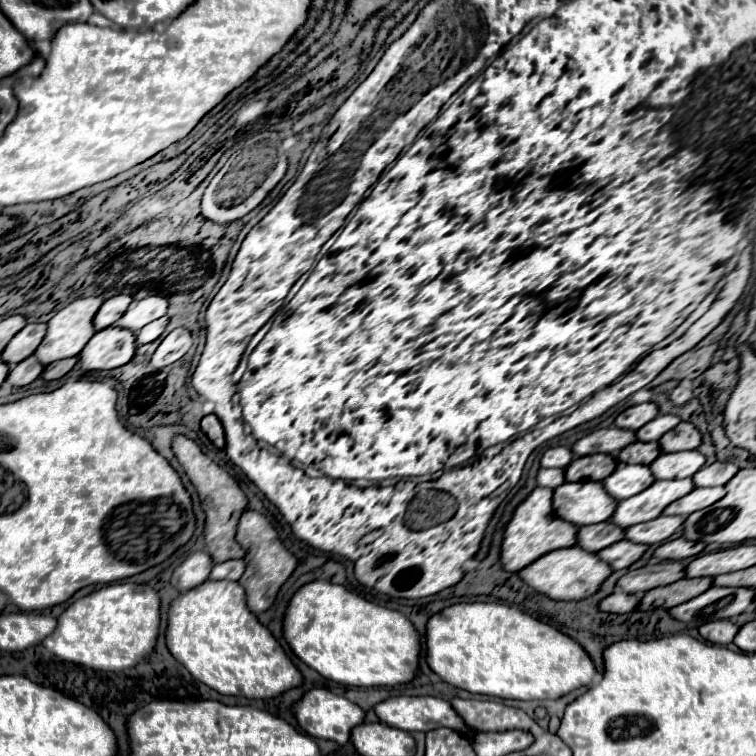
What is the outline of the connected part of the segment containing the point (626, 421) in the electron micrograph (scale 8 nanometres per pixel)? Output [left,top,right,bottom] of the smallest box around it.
[615,402,659,430]

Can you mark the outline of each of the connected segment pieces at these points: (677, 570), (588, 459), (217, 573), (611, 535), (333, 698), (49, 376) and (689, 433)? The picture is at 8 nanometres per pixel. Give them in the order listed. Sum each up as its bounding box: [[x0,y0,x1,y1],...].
[[615,560,685,592],[565,454,617,482],[211,560,245,580],[577,522,625,554],[295,688,365,744],[41,358,77,380],[661,422,701,452]]

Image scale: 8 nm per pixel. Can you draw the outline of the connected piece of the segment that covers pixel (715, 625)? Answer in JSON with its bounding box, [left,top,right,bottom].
[699,620,739,644]

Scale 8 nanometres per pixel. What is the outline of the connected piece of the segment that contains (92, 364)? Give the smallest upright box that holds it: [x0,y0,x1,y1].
[79,326,135,370]

